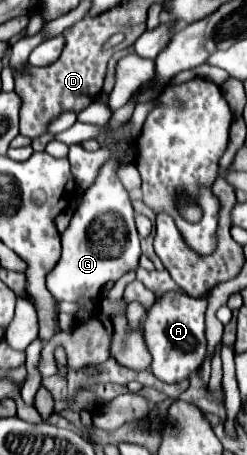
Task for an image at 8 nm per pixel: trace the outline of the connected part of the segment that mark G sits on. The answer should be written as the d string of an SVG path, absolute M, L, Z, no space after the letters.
M107 161L103 165L97 181L83 193L83 199L81 199L69 227L61 235L61 239L63 239L61 259L51 269L51 273L47 275L47 289L51 291L51 295L57 301L69 301L69 303L79 305L79 309L73 313L73 319L79 325L85 325L87 321L91 321L95 317L99 297L101 297L101 289L107 281L119 279L125 273L135 271L139 267L141 247L139 247L139 235L137 235L137 229L135 229L135 219L133 219L133 205L129 201L129 195L127 195L125 187L121 185L121 181L115 175L115 165L117 165L117 161Z

